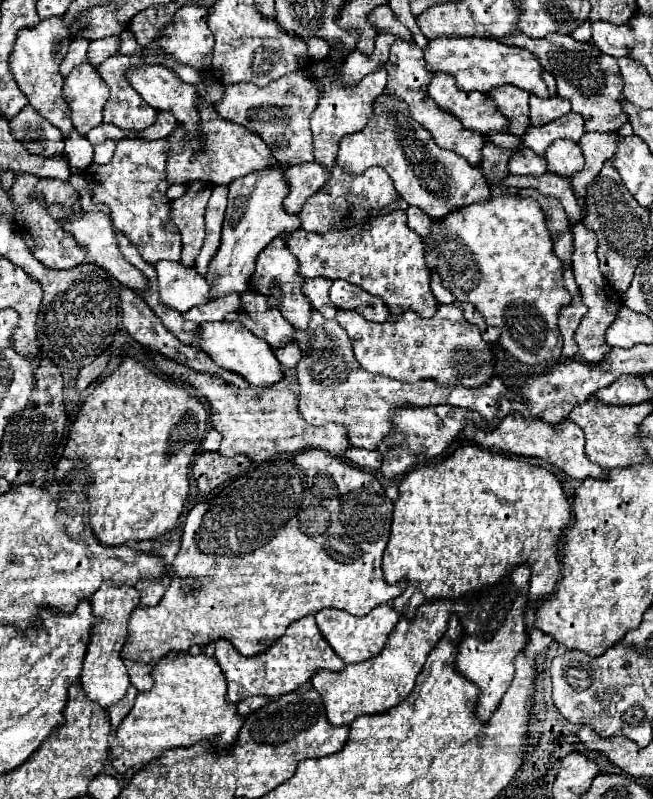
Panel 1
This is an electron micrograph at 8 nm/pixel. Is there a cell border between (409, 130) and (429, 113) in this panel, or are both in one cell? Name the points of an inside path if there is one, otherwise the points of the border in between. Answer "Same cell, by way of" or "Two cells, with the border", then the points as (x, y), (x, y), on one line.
Two cells, with the border (383, 93), (402, 99), (402, 102), (408, 105), (410, 116), (432, 135), (434, 142), (440, 148), (451, 150), (458, 154), (458, 156), (463, 157)

